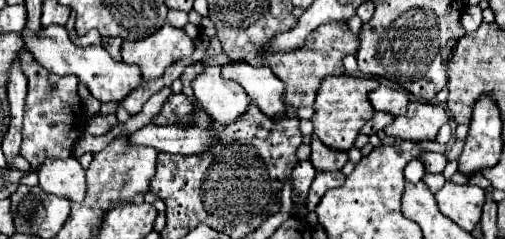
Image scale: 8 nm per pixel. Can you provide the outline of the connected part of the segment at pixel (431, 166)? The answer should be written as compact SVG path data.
M424 152L424 154L420 156L420 160L424 162L426 172L430 172L430 174L442 174L442 170L444 170L446 164L448 164L446 156L444 156L444 154L438 154L438 152Z

